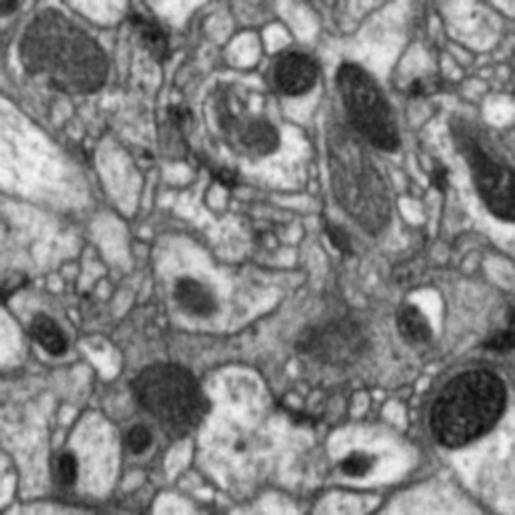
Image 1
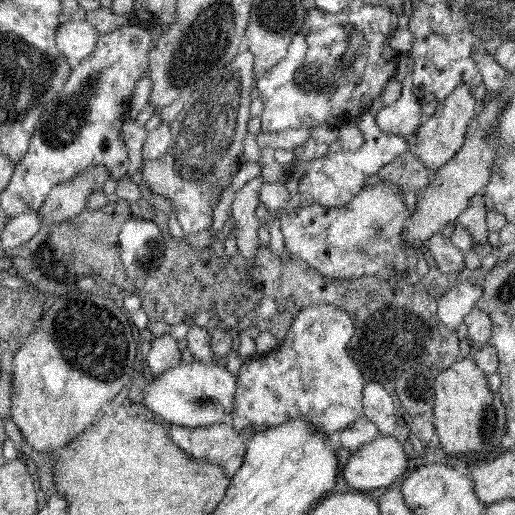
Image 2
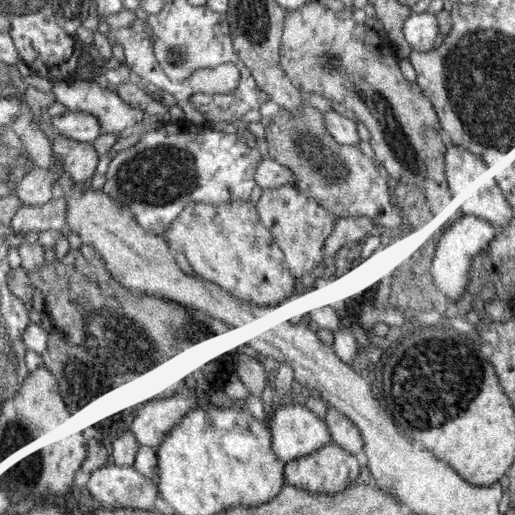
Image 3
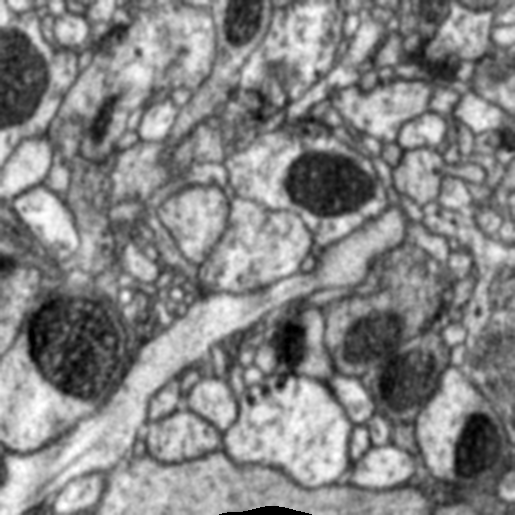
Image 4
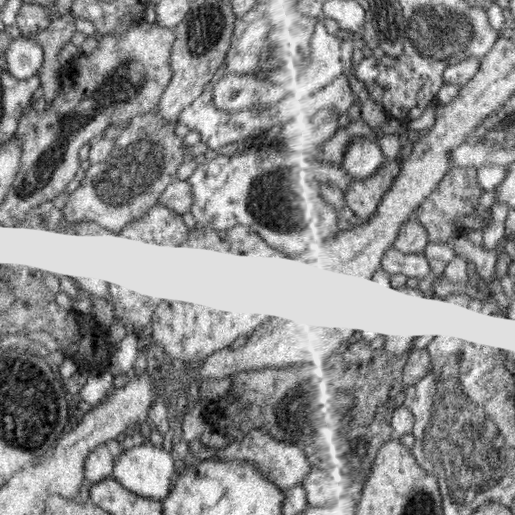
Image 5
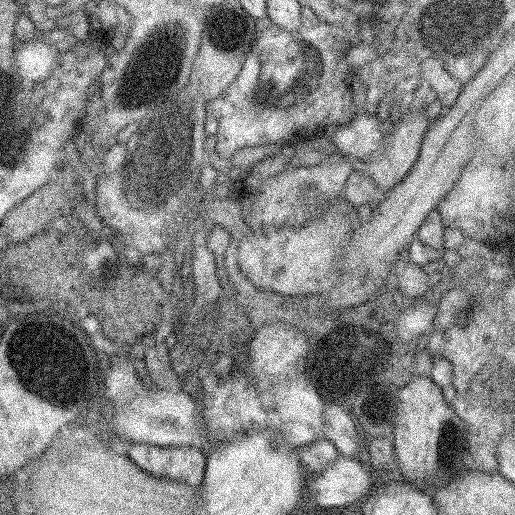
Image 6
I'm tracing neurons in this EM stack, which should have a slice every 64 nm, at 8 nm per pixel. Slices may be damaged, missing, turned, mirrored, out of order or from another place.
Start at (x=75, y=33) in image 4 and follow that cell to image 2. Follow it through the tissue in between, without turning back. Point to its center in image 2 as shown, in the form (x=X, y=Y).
(x=76, y=39)

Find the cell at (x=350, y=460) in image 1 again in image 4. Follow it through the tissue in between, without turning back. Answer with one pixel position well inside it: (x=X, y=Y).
(x=210, y=399)

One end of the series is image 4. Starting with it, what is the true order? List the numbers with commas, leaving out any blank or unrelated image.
4, 3, 5, 6, 2, 1

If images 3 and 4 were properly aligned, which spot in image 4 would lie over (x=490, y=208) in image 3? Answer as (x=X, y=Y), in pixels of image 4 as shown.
(x=13, y=181)

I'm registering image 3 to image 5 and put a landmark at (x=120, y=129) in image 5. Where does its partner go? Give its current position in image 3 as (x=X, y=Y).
(x=328, y=106)

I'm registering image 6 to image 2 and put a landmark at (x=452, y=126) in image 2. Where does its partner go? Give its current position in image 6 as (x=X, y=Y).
(x=407, y=143)

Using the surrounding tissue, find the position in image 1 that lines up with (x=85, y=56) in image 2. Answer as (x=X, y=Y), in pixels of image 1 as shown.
(x=485, y=125)

